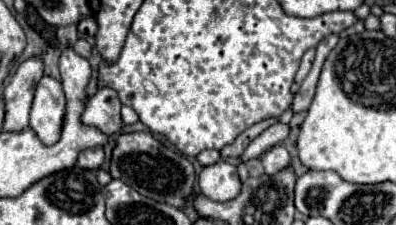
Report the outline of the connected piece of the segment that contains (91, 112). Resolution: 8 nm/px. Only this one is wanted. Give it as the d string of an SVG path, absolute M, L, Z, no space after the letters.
M103 87L97 95L87 103L85 111L81 113L81 123L99 129L101 133L117 133L121 129L121 101L117 99L115 91Z

